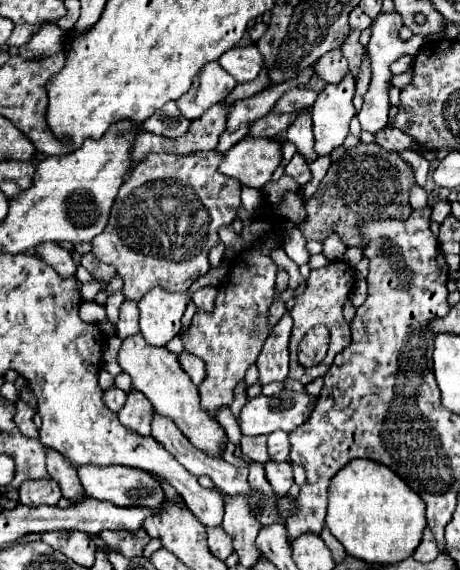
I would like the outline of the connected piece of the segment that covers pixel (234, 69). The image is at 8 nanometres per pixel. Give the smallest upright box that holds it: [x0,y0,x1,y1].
[218,45,264,81]

